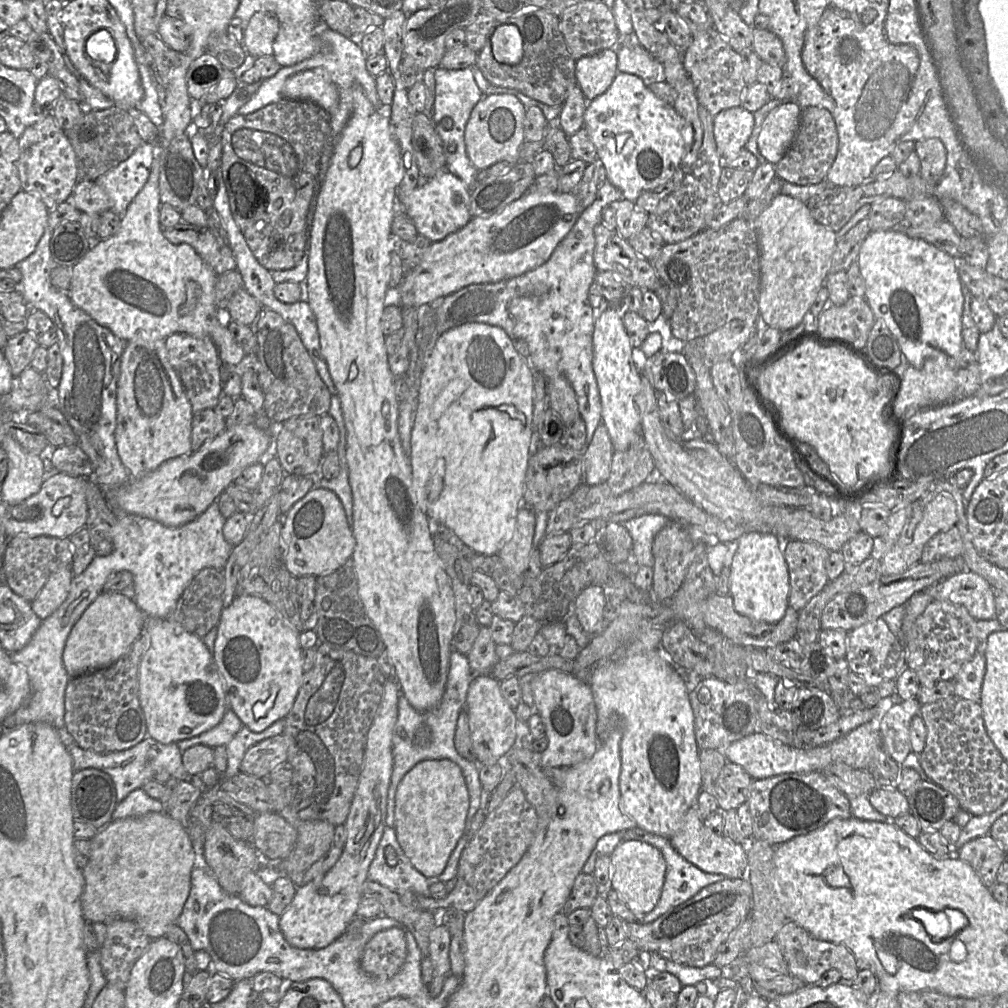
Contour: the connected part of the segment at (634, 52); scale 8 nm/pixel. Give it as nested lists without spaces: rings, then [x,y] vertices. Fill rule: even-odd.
[[[635,36],[631,43],[622,42],[617,46],[617,71],[636,75],[646,83],[664,81],[660,63],[640,45]]]

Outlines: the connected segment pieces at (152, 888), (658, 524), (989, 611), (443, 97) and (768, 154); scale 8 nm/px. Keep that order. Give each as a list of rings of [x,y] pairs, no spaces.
[[[163,812],[111,820],[90,840],[90,856],[82,869],[84,890],[81,908],[87,922],[109,923],[115,919],[135,922],[152,940],[163,937],[167,928],[176,924],[191,889],[191,873],[195,867],[195,852],[182,824]]]
[[[645,514],[622,523],[632,537],[631,559],[639,568],[633,577],[635,586],[643,593],[650,593],[653,581],[654,556],[652,546],[655,536],[671,519],[660,514]]]
[[[963,570],[924,589],[932,600],[964,606],[976,620],[996,619],[993,587],[980,575]]]
[[[438,66],[434,69],[434,74],[435,100],[429,116],[441,141],[450,145],[447,152],[454,152],[456,146],[451,142],[461,143],[461,138],[465,141],[466,124],[473,108],[484,95],[475,82],[472,68],[451,70]]]
[[[788,102],[773,108],[765,117],[757,144],[761,155],[771,164],[779,162],[797,132],[802,108]]]

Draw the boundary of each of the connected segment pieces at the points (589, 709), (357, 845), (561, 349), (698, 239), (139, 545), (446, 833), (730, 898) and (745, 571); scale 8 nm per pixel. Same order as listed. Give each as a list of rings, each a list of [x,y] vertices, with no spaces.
[[[546,670],[531,677],[535,709],[540,714],[548,738],[547,749],[539,753],[543,768],[572,767],[590,759],[600,747],[597,734],[597,709],[590,685],[571,673]]]
[[[393,677],[387,678],[384,692],[367,734],[362,770],[355,790],[350,810],[345,821],[346,843],[342,854],[335,865],[321,878],[298,886],[295,895],[285,911],[279,916],[279,928],[285,940],[299,949],[325,948],[347,929],[348,924],[356,916],[358,903],[362,897],[362,885],[368,879],[367,873],[379,842],[382,838],[387,816],[387,797],[393,769],[392,736],[398,716],[398,699],[400,686]]]
[[[605,181],[598,189],[595,201],[579,215],[570,232],[558,244],[546,263],[517,277],[466,286],[435,304],[437,338],[444,332],[466,323],[479,322],[499,326],[512,339],[523,339],[527,342],[527,359],[534,371],[540,372],[548,381],[557,377],[567,379],[575,391],[579,414],[586,425],[585,447],[590,444],[596,428],[602,423],[599,388],[593,370],[593,332],[599,310],[595,310],[589,301],[589,288],[597,272],[594,264],[594,228],[602,222],[604,208],[622,198],[621,191],[609,181]]]
[[[738,217],[717,230],[705,228],[685,240],[664,243],[657,257],[649,262],[661,282],[676,293],[677,307],[669,319],[676,339],[688,342],[706,336],[735,319],[756,322],[759,316],[760,265],[755,220]]]
[[[217,503],[211,504],[195,520],[179,527],[169,527],[146,517],[125,513],[114,506],[111,508],[117,517],[110,537],[113,551],[102,557],[120,558],[136,553],[135,563],[123,566],[120,571],[126,570],[133,575],[134,601],[146,618],[168,617],[194,576],[206,567],[223,571],[231,554],[233,546],[223,536],[226,519]]]
[[[450,759],[425,760],[400,781],[396,796],[394,830],[413,867],[427,878],[437,878],[466,830],[470,797],[465,777]]]
[[[727,878],[702,888],[681,905],[668,910],[651,923],[626,922],[628,938],[636,942],[640,950],[658,953],[668,960],[693,966],[704,967],[713,964],[719,946],[750,915],[751,887],[741,878]]]
[[[752,531],[737,541],[730,565],[729,595],[735,610],[754,621],[775,624],[782,620],[789,604],[790,580],[781,539],[773,533]]]

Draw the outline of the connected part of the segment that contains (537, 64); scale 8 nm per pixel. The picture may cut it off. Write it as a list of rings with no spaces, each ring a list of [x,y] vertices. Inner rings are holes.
[[[525,10],[521,14],[499,20],[518,26],[523,37],[522,60],[517,65],[499,63],[493,56],[491,38],[478,53],[476,66],[484,77],[498,87],[516,89],[524,95],[548,106],[561,106],[576,84],[576,60],[571,56],[560,29],[560,17],[546,10]]]

